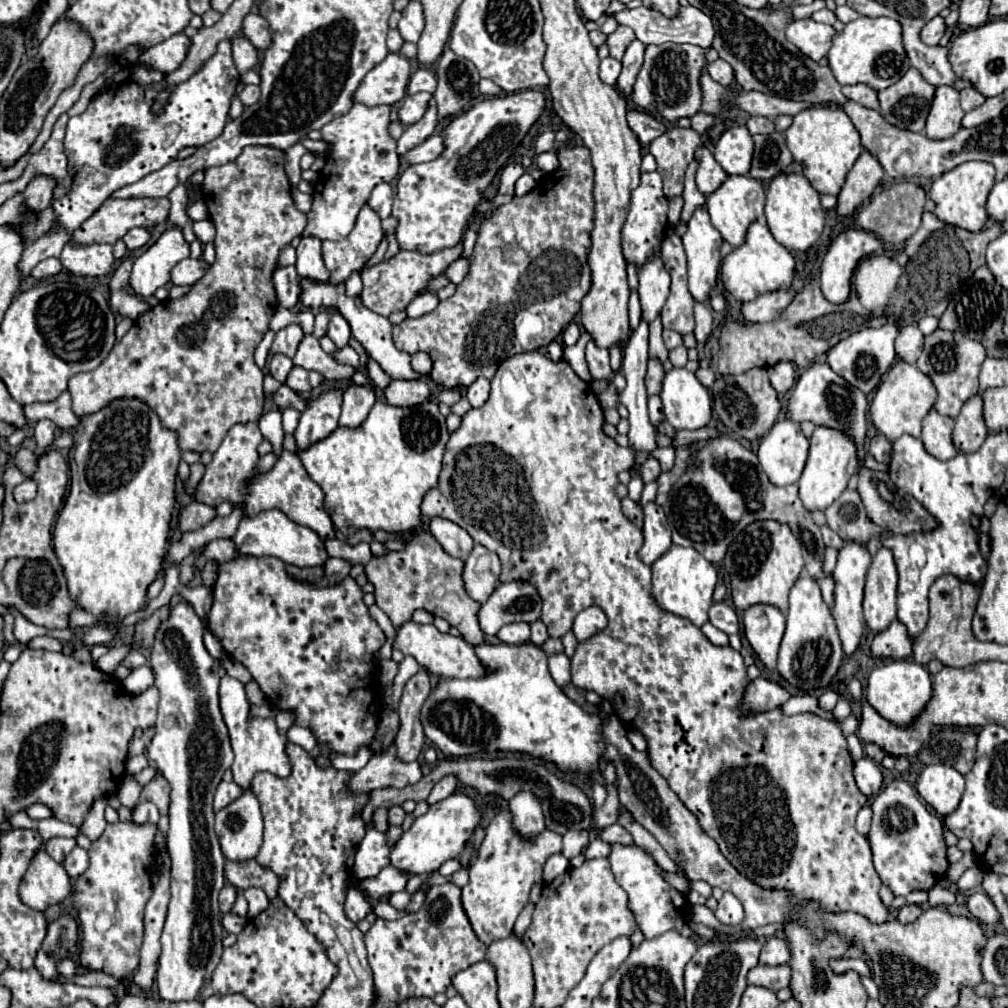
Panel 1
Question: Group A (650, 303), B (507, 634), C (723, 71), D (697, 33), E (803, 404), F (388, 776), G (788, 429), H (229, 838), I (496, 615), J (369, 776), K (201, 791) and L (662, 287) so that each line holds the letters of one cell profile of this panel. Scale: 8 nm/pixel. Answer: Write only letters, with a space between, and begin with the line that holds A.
A L
B
C
D
E
F J
G
H
I
K

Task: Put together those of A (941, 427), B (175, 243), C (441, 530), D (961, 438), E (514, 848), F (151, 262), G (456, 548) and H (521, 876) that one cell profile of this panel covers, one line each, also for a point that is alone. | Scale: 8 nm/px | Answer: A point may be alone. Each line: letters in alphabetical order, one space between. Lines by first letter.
A
B F
C G
D
E H

